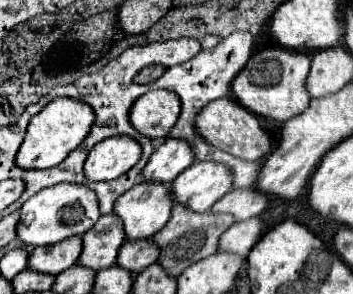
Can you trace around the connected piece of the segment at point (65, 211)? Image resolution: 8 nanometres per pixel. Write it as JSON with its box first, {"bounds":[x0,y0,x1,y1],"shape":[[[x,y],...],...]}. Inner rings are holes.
{"bounds":[18,184,100,246],"shape":[[[56,184],[40,190],[22,206],[22,220],[18,224],[18,238],[26,246],[50,246],[70,236],[82,236],[100,218],[98,198],[94,190],[82,184]]]}

